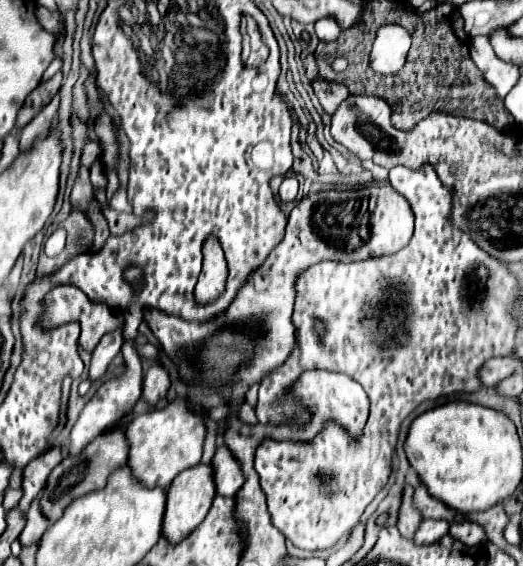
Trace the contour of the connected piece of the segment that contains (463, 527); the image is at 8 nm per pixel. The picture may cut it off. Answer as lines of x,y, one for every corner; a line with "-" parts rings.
467,521
451,523
449,535
451,535
453,539
461,541
461,543
467,545
467,547
473,547
473,545
479,545
479,543
485,543
485,541
487,541
483,527
477,525
477,523
467,523

